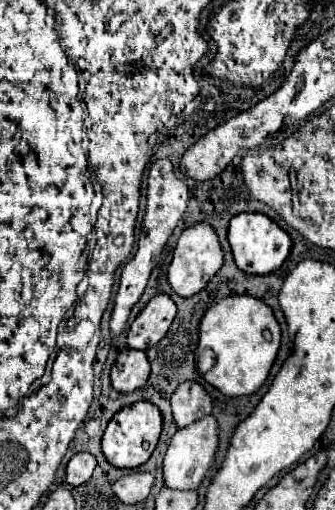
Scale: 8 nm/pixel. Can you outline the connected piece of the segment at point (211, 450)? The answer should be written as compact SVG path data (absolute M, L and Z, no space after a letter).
M208 416L202 418L198 422L194 422L188 428L178 430L172 436L172 442L168 446L168 452L164 456L164 486L172 488L172 490L196 490L204 478L204 474L208 472L214 454L216 454L216 434L218 434L218 426L216 426L216 418Z

